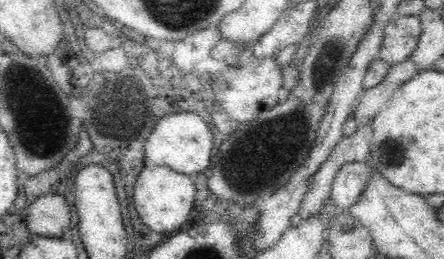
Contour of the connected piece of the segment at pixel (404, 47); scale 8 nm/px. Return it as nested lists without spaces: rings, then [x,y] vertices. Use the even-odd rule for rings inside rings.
[[[395,16],[384,28],[380,58],[391,66],[404,61],[417,48],[421,36],[421,19],[415,16]]]

